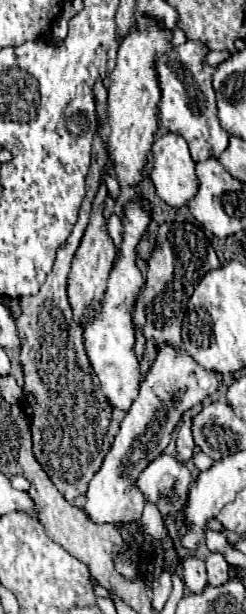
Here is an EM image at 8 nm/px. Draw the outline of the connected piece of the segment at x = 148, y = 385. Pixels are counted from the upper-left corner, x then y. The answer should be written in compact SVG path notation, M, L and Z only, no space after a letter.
M162 345L156 353L152 367L148 369L144 381L140 383L140 393L134 399L130 411L120 423L120 431L112 443L110 453L106 455L100 471L94 475L88 487L88 501L84 511L96 523L134 523L138 525L144 497L136 487L136 479L154 461L162 455L172 439L172 431L182 415L202 403L206 397L214 395L218 389L218 377L214 371L202 369L184 349L174 349L174 345Z

